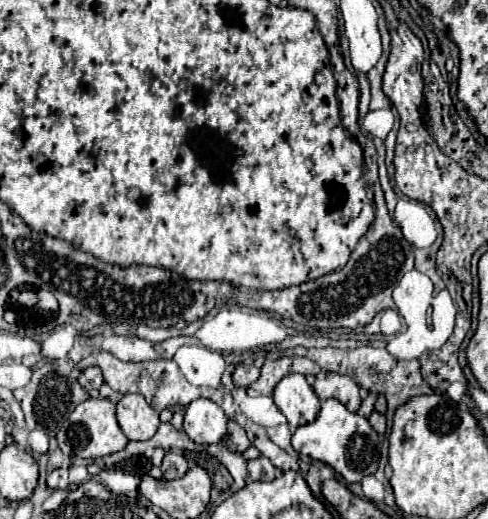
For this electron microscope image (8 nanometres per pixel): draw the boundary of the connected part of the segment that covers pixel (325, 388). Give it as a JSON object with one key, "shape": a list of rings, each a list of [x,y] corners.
{"shape":[[[331,371],[325,373],[325,375],[319,375],[319,377],[315,377],[313,391],[317,393],[317,397],[321,401],[331,399],[331,397],[341,401],[349,411],[357,411],[359,405],[361,405],[359,387],[347,375],[337,375],[337,373],[331,373]]]}

